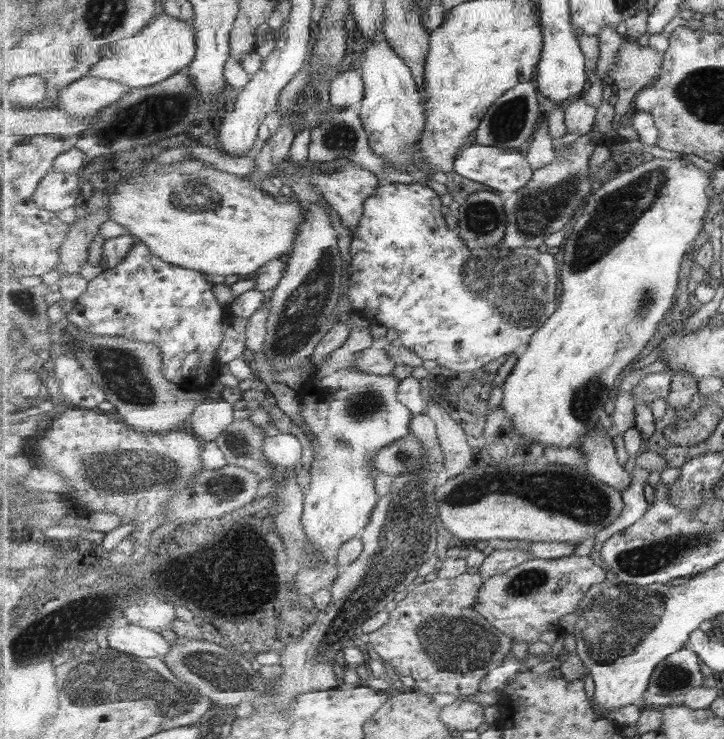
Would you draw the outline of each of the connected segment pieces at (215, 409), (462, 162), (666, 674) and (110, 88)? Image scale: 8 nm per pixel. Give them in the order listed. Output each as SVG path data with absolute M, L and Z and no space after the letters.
M208 399L200 404L190 419L191 429L204 442L216 441L231 425L234 418L234 404L223 399Z
M475 144L465 148L456 157L455 171L469 180L485 184L497 192L517 192L523 188L534 175L527 156L516 148L499 148Z
M683 648L670 654L657 665L650 680L648 694L667 696L673 693L686 693L703 685L705 676L701 672L700 656L692 648Z
M91 74L64 88L54 106L75 117L93 117L97 111L121 100L131 90L123 83Z

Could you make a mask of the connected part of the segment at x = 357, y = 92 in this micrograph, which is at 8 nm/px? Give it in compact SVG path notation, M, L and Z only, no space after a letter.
M360 69L340 71L329 83L329 101L333 106L349 108L364 99L365 84Z

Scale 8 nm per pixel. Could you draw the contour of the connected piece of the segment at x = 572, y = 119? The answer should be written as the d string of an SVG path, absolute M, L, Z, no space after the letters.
M583 96L565 104L564 122L567 132L584 136L592 132L597 118L597 107L589 104Z

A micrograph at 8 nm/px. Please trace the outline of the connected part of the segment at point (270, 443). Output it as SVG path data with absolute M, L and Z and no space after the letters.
M279 433L278 435L267 436L264 443L263 452L269 457L269 461L277 467L284 469L286 466L294 467L302 457L301 442L293 434Z

